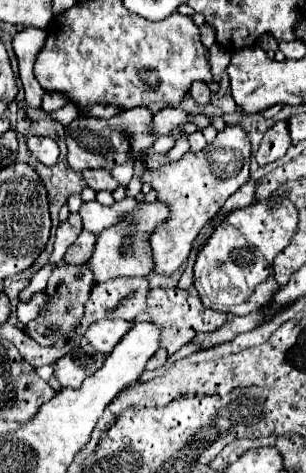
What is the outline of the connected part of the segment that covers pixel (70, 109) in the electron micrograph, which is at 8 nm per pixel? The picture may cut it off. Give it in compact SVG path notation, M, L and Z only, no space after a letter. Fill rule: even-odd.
M67 103L65 107L61 107L55 113L51 113L51 117L57 119L59 123L67 123L69 119L75 119L77 115L79 115L79 111L77 111L77 105L75 103Z

